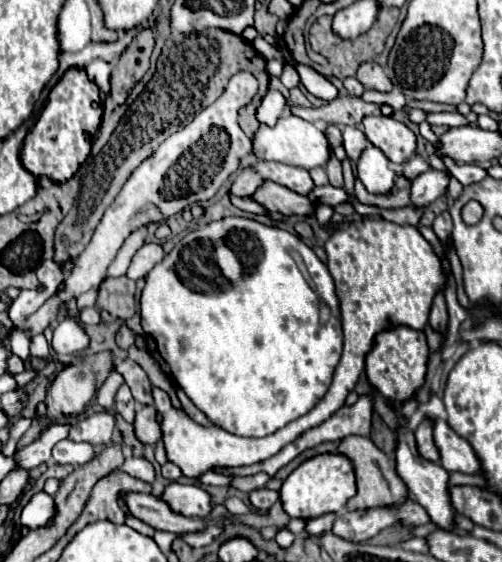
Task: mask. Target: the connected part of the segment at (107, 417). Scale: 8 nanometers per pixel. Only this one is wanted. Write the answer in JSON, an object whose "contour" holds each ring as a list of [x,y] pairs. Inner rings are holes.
{"contour":[[[111,412],[91,414],[73,424],[69,432],[69,440],[73,442],[89,442],[89,444],[109,444],[115,434],[115,416]]]}

